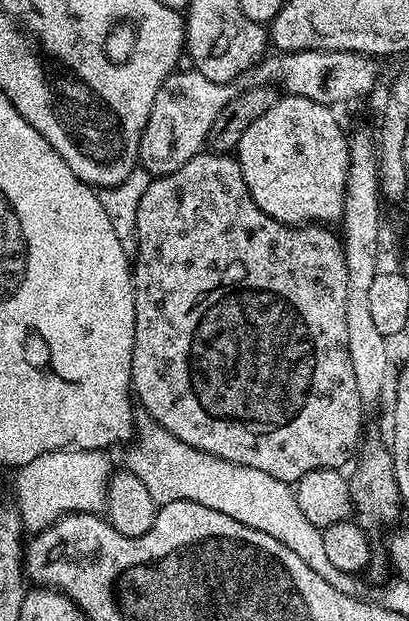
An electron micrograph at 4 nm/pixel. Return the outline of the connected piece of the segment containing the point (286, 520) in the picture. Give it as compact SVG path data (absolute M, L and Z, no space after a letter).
M143 413L135 416L134 442L128 449L127 470L146 485L156 504L194 501L198 505L206 505L206 509L218 509L226 513L226 517L234 517L234 521L242 521L242 525L258 529L266 533L266 537L274 537L274 541L282 541L286 549L298 553L298 558L306 561L322 581L334 585L338 593L357 594L357 576L344 575L326 558L322 530L310 525L302 509L298 509L296 492L289 484L270 477L270 473L262 473L262 469L231 463L194 449L186 445L186 441L178 441L178 437Z

